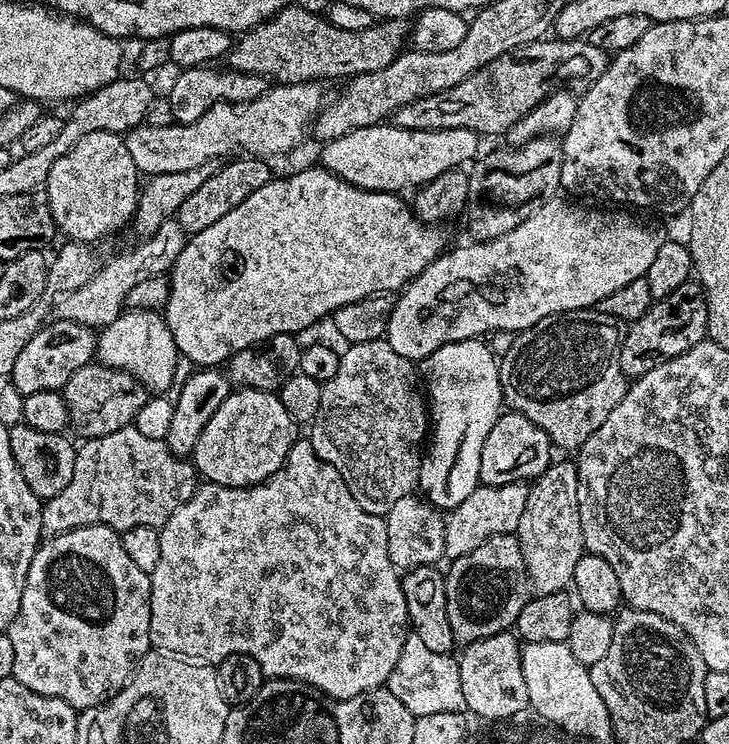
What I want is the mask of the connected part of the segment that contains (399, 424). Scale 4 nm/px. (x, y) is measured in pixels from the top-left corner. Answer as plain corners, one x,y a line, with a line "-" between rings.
384,338
347,345
340,358
338,374
322,385
322,402
310,431
318,458
342,474
350,494
354,494
354,502
370,514
387,517
390,506
394,506
398,498
413,495
420,483
422,445
430,432
430,412
417,365
402,358
402,354
395,352

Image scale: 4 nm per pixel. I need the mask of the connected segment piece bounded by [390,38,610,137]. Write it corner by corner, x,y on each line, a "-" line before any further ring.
584,38
535,40
494,58
494,62
486,62
486,66
474,70
474,74
458,82
458,86
450,86
450,90
442,90
426,98
414,98
414,102
398,106
390,120
397,128
406,130
437,132
465,128
485,137
495,132
504,134
510,126
514,126
514,122
518,122
518,118
530,114
536,104
541,104
561,86
587,89
607,70
609,59
609,53
598,50
598,46
589,44

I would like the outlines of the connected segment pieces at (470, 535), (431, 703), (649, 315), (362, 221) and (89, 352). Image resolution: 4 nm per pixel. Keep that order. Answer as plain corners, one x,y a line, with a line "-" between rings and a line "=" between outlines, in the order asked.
481,484
469,494
456,508
447,513
444,529
446,530
446,546
444,555
449,561
470,554
470,550
478,550
482,542
495,536
510,536
518,530
518,521
522,519
522,510
526,510
526,498
529,485
507,484
506,486
490,486
=
409,634
406,638
402,654
398,654
398,663
395,664
386,687
415,717
465,711
459,663
449,654
434,654
434,650
429,650
422,638
414,634
=
688,279
674,294
666,294
666,298
653,302
650,310
646,310
640,320
631,321
627,328
620,341
620,365
629,378
646,374
678,354
686,354
686,350
701,344
708,335
708,307
703,286
695,279
=
315,166
316,168
304,168
301,172
296,172
293,176
277,175
269,184
262,186
262,190
254,190
254,194
250,194
250,198
246,198
246,202
242,202
242,206
234,206
234,210
230,210
230,214
226,214
226,218
218,218
218,222
214,222
214,226
206,226
206,230
191,233
190,238
185,239
182,254
178,254
178,258
172,263
170,275
168,276
168,285
170,286
170,294
166,306
162,309
162,315
165,322
170,326
170,334
174,334
174,346
180,351
181,357
186,361
189,360
192,366
220,366
230,359
234,354
238,354
238,350
246,350
255,344
261,344
266,338
270,338
274,334
300,334
303,328
308,328
311,324
316,324
320,319
331,317
333,312
338,311
342,306
346,306
350,302
358,302
367,296
378,296
381,294
396,294
411,284
414,277
422,274
422,270
426,270
426,266
430,266
430,262
434,262
445,251
444,236
439,227
423,224
411,207
403,200
403,195
394,192
371,192
370,190
362,190
358,186
354,186
345,180
339,180
334,173
327,172
323,166
=
53,319
45,323
44,327
34,334
34,338
26,342
22,354
18,354
10,373
10,383
24,397
38,394
38,390
60,392
66,382
70,382
70,374
74,374
74,370
82,370
82,366
93,363
97,339
97,333
93,329
78,322

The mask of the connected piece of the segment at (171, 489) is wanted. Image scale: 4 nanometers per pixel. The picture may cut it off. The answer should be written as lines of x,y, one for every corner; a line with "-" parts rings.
135,426
114,430
114,434
102,434
102,438
84,440
76,449
74,474
59,494
43,501
41,537
51,538
78,530
82,526
110,526
122,533
134,526
150,526
161,529
164,523
178,510
178,506
190,499
198,487
198,473
183,456
176,456
163,440
145,438

